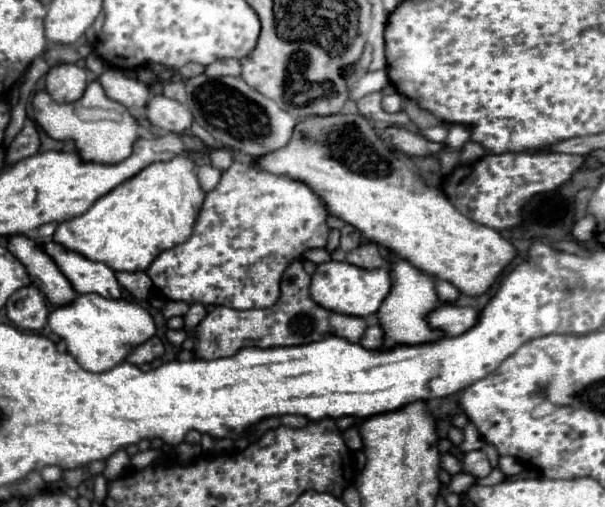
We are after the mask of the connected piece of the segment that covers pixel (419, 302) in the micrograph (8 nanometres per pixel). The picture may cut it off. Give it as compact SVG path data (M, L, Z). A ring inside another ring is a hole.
M395 258L391 264L391 280L393 288L377 312L379 324L385 330L385 346L395 346L399 342L431 342L441 338L443 334L439 334L439 330L431 330L425 322L425 316L439 304L433 278L409 262Z

